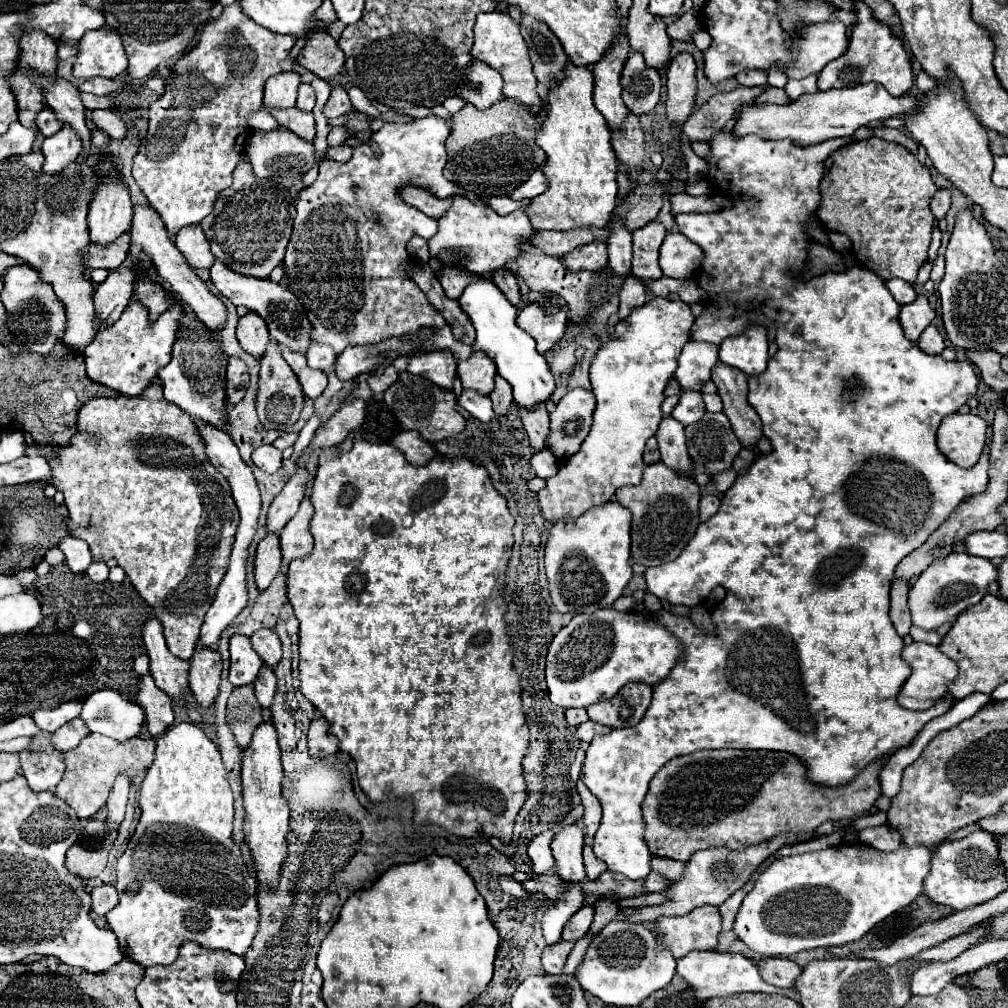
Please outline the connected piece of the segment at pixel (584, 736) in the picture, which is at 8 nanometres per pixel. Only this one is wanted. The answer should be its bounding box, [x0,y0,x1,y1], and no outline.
[577,721,611,743]

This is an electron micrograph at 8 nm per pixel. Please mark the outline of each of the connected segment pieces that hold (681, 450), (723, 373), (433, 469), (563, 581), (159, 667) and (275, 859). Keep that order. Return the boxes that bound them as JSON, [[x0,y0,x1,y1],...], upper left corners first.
[[655,415,693,475],[713,361,761,447],[287,437,529,843],[545,501,633,613],[143,615,189,705],[243,719,289,885]]

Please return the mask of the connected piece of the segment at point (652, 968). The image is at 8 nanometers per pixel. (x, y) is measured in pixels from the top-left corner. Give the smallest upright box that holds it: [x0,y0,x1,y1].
[577,921,675,1007]

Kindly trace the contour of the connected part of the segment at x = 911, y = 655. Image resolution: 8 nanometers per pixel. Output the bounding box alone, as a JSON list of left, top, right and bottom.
[899,643,959,709]

